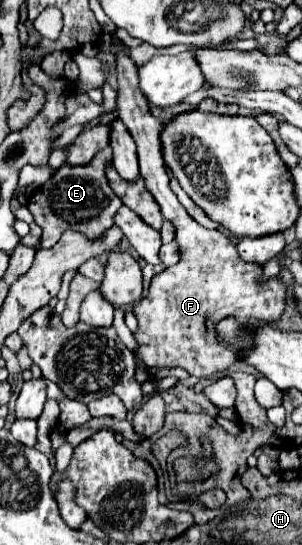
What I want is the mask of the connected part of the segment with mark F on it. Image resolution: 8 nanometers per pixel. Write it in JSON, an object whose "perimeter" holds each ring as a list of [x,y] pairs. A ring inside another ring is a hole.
{"perimeter":[[[112,34],[112,46],[122,48],[114,52],[118,80],[118,116],[138,146],[140,174],[146,180],[146,188],[160,204],[164,218],[174,224],[174,242],[180,246],[178,264],[156,274],[150,282],[148,296],[132,308],[138,320],[138,330],[134,332],[134,338],[138,342],[138,354],[148,368],[180,366],[192,376],[206,378],[236,364],[244,350],[252,346],[250,336],[246,332],[240,332],[234,344],[222,342],[216,330],[220,320],[224,320],[226,316],[234,316],[242,324],[250,318],[256,318],[258,322],[266,324],[278,322],[286,308],[286,286],[278,276],[260,282],[262,266],[254,266],[238,258],[234,242],[224,232],[200,226],[178,202],[176,194],[168,186],[168,174],[160,154],[158,134],[162,132],[164,124],[160,118],[150,114],[150,104],[138,90],[138,68],[134,60],[124,52],[126,46],[116,38],[116,34]]]}

